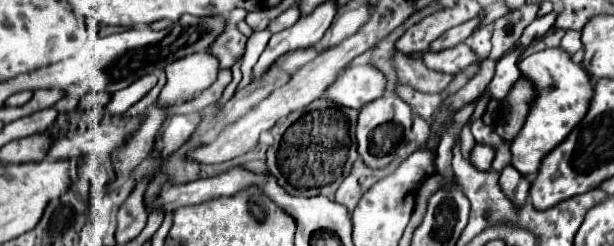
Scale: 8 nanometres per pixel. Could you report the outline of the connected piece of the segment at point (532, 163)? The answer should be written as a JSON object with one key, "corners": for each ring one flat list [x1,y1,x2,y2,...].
{"corners":[[561,47,545,49,545,51,539,51,539,53,533,53,521,59,519,69,523,71,525,77,529,77,537,85,537,99,531,107,531,113,519,137,512,141,511,165,523,176,535,177,543,157,551,149,555,149,573,131,573,127,583,119,583,115,587,113,587,107,591,105,591,95,595,95,595,91,591,83,593,79,583,69,583,65,575,63,571,55]]}

